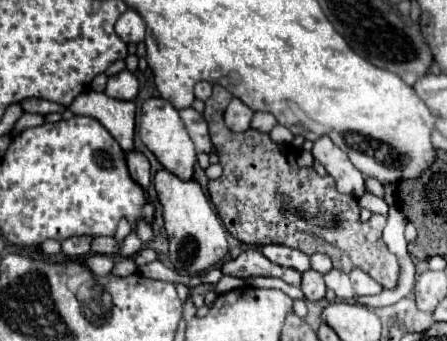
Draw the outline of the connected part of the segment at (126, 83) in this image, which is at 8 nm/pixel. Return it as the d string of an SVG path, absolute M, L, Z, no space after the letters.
M123 70L111 76L107 82L107 90L105 90L107 96L117 98L117 100L135 100L137 92L139 92L139 82L129 70Z

